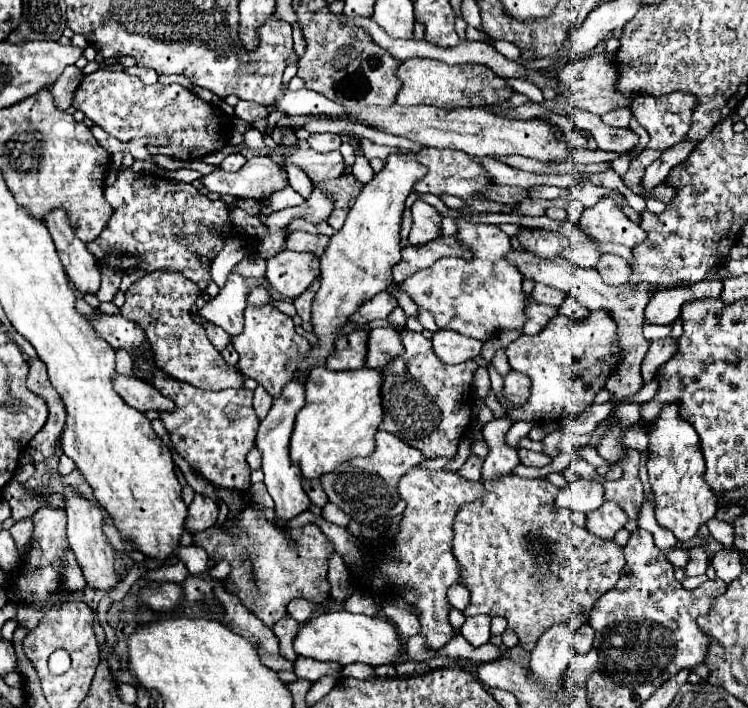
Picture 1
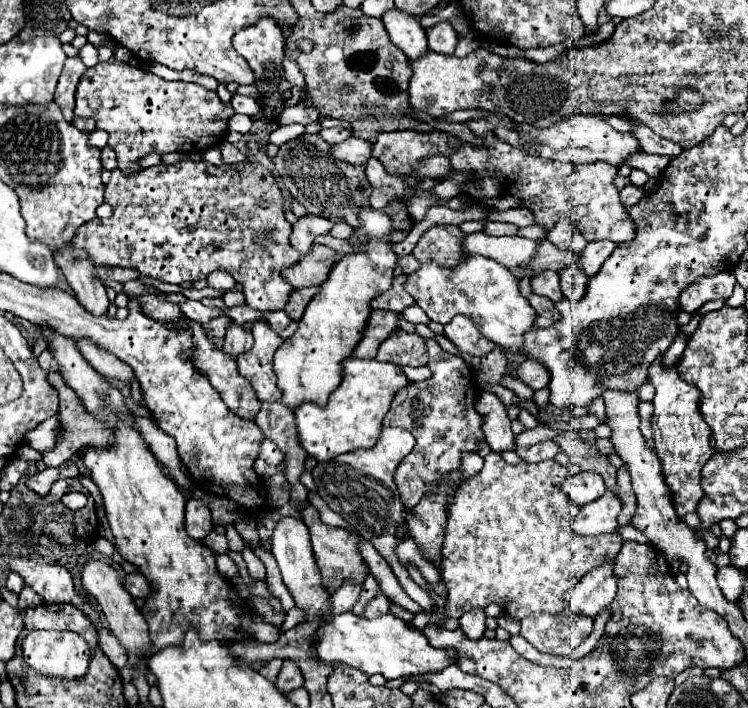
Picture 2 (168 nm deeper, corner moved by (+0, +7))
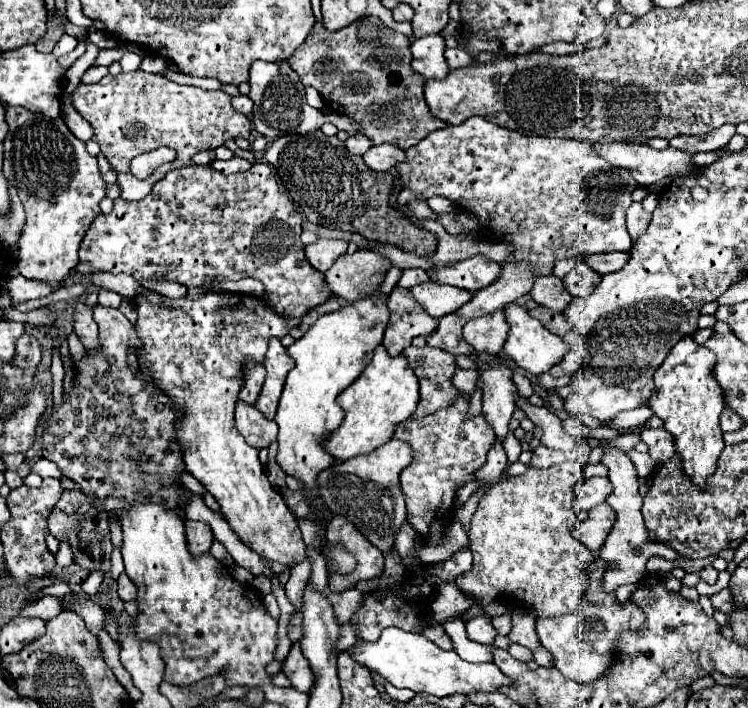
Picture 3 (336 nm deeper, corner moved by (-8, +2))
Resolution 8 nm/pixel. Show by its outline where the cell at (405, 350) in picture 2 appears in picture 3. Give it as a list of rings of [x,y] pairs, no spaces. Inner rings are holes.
[[[408,346],[402,354],[420,380],[420,402],[412,416],[428,416],[456,400],[458,390],[452,384],[452,376],[458,366],[452,354],[430,346]]]

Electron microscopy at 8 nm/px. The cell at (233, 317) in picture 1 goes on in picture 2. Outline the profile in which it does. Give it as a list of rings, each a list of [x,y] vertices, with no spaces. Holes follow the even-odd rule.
[[[230,321],[228,329],[226,329],[226,341],[224,341],[224,351],[228,355],[232,355],[236,359],[236,355],[248,351],[248,347],[252,347],[254,339],[252,339],[252,333],[246,331],[242,325]]]

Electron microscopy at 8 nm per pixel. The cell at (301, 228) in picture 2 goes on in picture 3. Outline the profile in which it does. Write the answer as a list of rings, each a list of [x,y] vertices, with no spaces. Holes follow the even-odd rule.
[[[320,238],[316,244],[306,246],[306,260],[312,264],[312,268],[326,272],[332,268],[332,264],[338,260],[338,256],[346,254],[348,244],[344,240],[326,240]]]

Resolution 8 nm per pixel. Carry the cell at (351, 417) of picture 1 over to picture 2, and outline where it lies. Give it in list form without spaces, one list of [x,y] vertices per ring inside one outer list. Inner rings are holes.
[[[346,359],[342,363],[342,383],[330,393],[324,407],[306,401],[296,411],[296,429],[302,449],[320,461],[330,461],[342,453],[354,449],[370,449],[376,445],[382,419],[400,387],[408,383],[402,367],[392,363],[380,363],[376,359]]]

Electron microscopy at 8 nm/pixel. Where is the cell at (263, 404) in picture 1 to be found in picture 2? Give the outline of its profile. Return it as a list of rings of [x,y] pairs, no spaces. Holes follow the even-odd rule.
[[[280,401],[262,403],[254,421],[264,431],[264,435],[268,439],[272,439],[274,443],[278,443],[280,451],[286,451],[286,457],[290,457],[288,467],[286,467],[288,481],[292,485],[300,483],[300,475],[304,473],[308,453],[298,445],[296,427],[294,427],[294,413]]]

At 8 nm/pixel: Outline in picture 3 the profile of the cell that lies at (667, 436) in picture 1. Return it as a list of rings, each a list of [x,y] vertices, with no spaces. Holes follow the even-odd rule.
[[[686,336],[656,370],[656,392],[650,398],[650,408],[664,420],[664,428],[674,434],[676,452],[682,456],[682,466],[696,486],[706,484],[724,448],[722,430],[718,426],[724,408],[724,392],[720,392],[720,384],[716,384],[712,376],[712,364],[716,364],[716,356],[712,356],[708,348],[696,344],[692,336]]]

